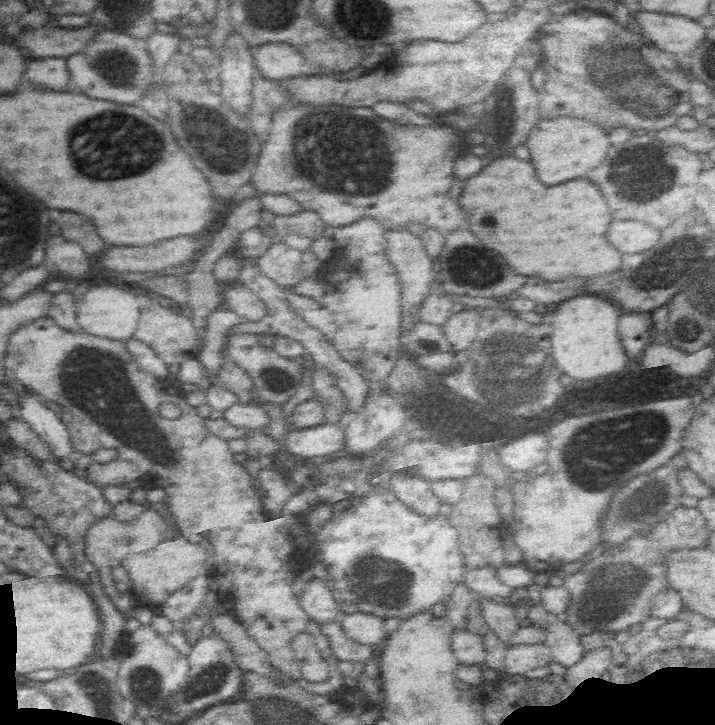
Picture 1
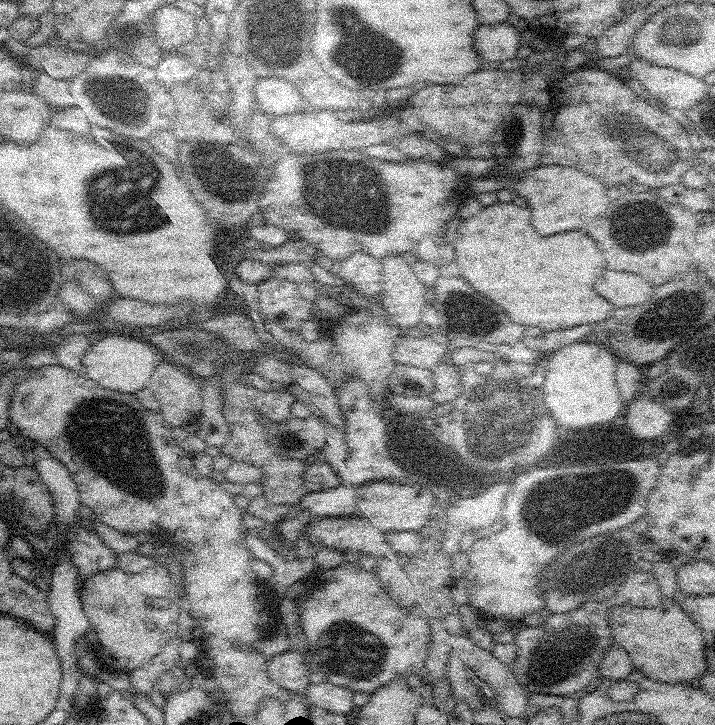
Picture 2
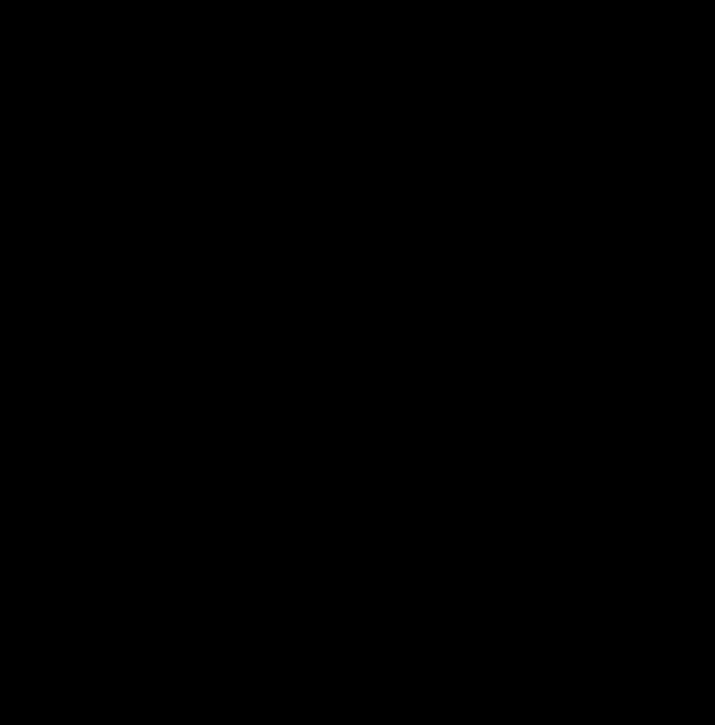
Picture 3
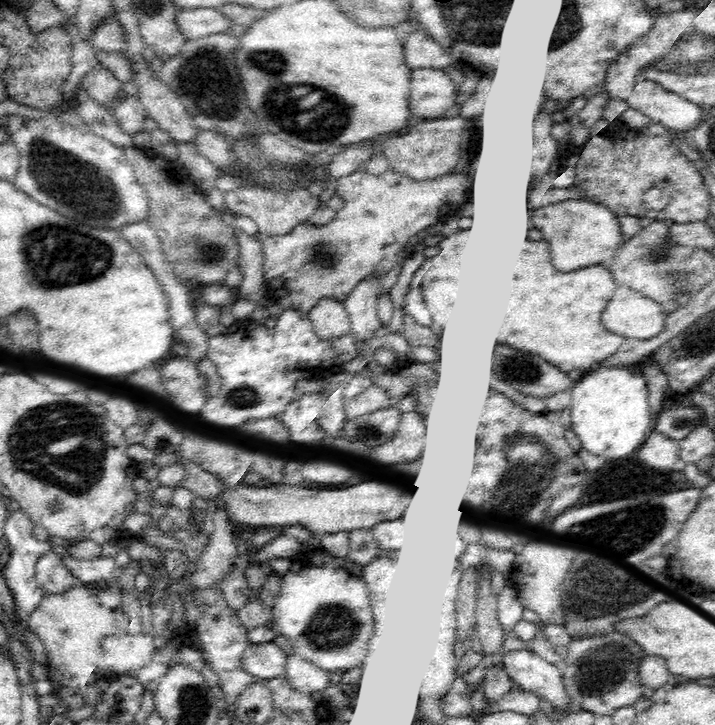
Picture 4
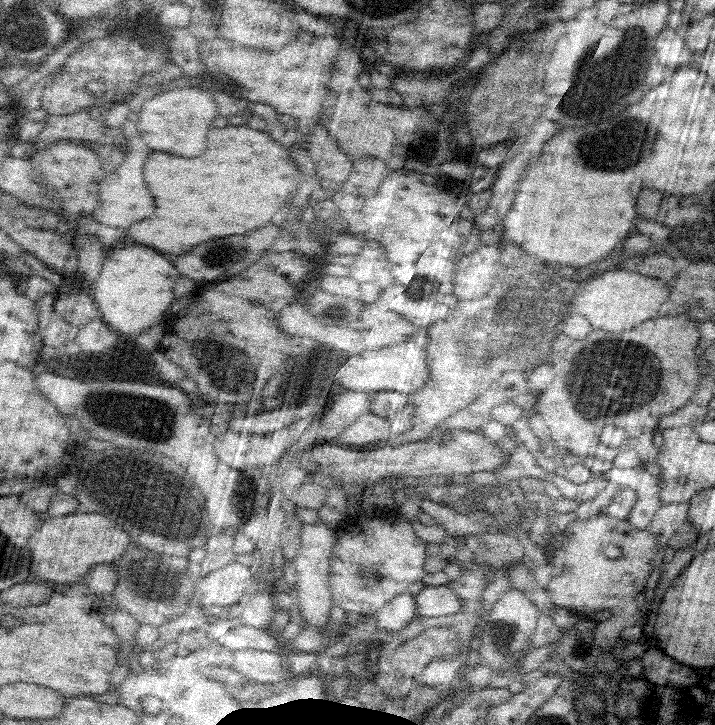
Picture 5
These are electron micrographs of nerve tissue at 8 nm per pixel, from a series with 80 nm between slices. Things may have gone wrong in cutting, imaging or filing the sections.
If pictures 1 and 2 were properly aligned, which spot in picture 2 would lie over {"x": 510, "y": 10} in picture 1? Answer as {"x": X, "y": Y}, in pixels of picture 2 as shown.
{"x": 517, "y": 59}

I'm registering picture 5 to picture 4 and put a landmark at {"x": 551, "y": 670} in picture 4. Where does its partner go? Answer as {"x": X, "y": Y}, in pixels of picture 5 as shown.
{"x": 209, "y": 583}

